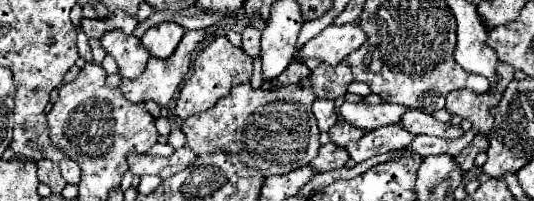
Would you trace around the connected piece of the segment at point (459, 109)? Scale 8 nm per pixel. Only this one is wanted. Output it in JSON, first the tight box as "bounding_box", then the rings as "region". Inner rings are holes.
{"bounding_box":[446,63,514,135],"region":[[[498,63],[498,83],[488,93],[474,93],[472,89],[456,89],[446,97],[446,109],[452,115],[460,115],[462,119],[468,119],[476,133],[488,135],[494,123],[494,117],[490,113],[492,107],[500,103],[502,91],[508,87],[508,83],[514,79],[514,67],[506,63]]]}

